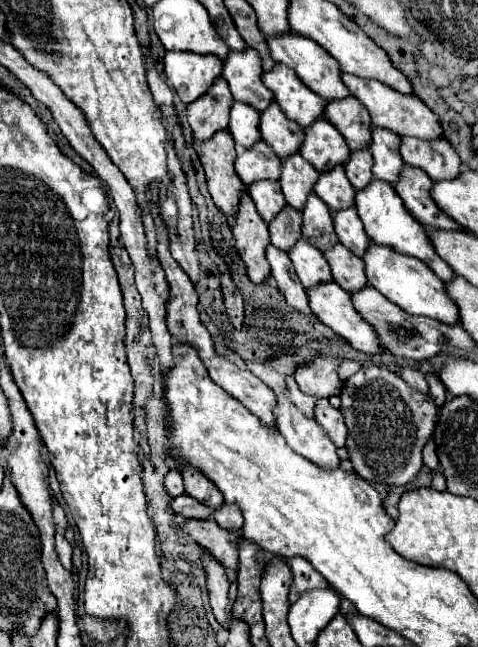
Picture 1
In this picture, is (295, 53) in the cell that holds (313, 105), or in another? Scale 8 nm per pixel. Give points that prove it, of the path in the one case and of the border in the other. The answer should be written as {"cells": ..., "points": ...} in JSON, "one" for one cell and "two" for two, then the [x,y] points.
{"cells":"two","points":[[275,62],[292,68],[298,75],[298,78],[312,92],[315,92],[327,101]]}

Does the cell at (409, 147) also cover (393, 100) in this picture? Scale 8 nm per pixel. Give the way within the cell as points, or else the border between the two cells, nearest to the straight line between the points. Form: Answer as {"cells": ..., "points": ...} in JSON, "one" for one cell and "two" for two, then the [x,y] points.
{"cells":"two","points":[[401,137],[409,136],[423,138],[424,140],[433,140],[434,138],[442,136]]}

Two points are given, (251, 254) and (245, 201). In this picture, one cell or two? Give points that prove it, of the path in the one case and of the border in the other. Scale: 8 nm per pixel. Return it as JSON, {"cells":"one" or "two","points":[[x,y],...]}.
{"cells":"one","points":[[246,228]]}

